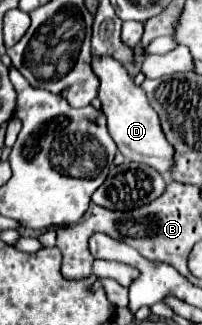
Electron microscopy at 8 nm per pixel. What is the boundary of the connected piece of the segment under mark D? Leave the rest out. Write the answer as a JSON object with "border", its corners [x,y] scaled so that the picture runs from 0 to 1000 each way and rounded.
{"border":[[[465,175],[455,182],[455,218],[475,225],[495,249],[485,305],[505,317],[505,342],[535,366],[535,403],[584,446],[584,465],[634,489],[673,502],[713,502],[762,514],[782,532],[832,532],[851,508],[851,446],[822,434],[782,348],[743,329],[723,286],[663,262],[634,218],[604,206],[604,194],[564,188],[554,175]]]}

